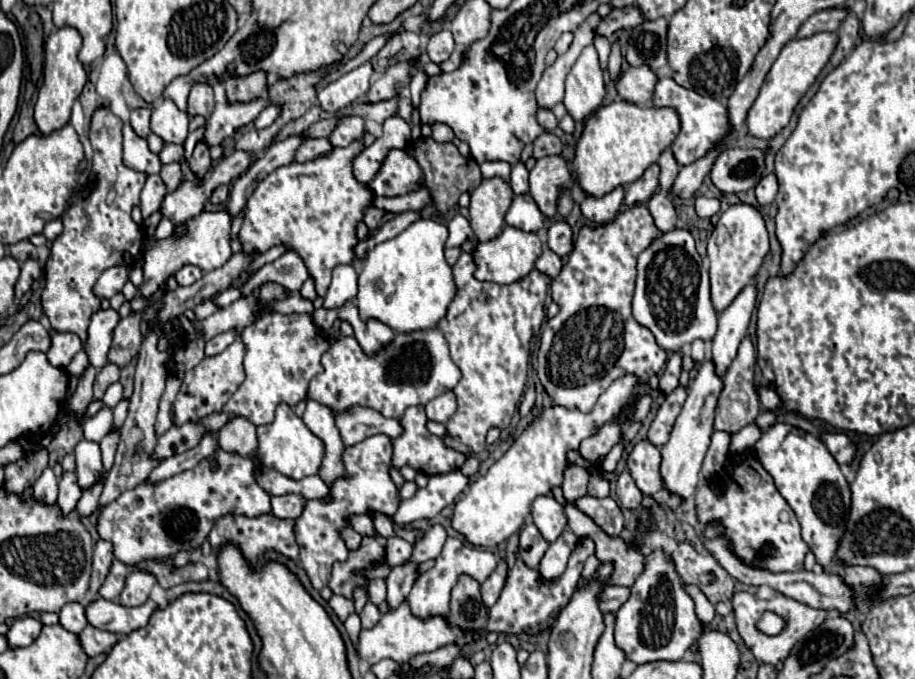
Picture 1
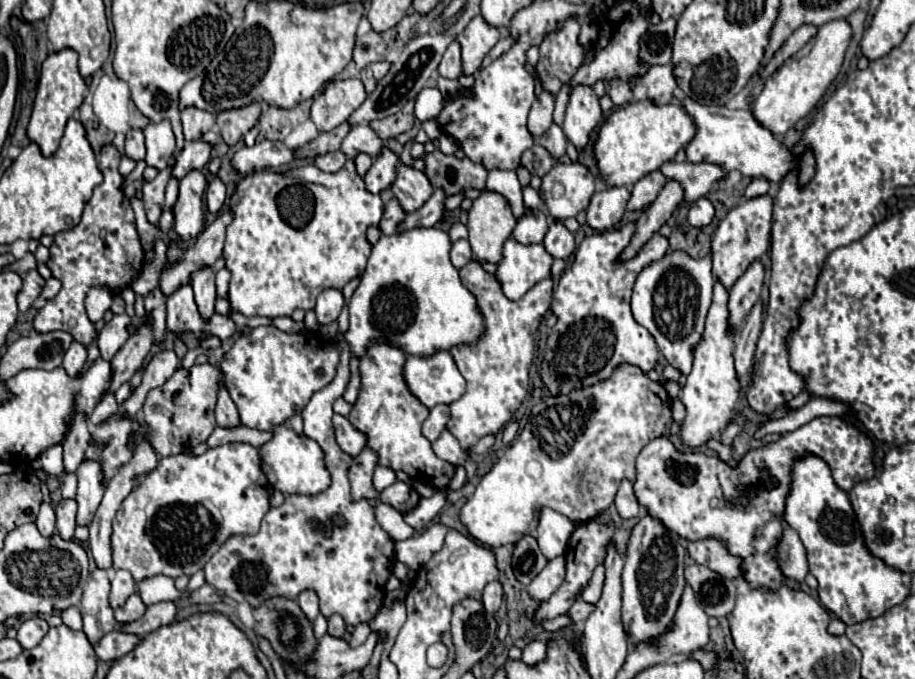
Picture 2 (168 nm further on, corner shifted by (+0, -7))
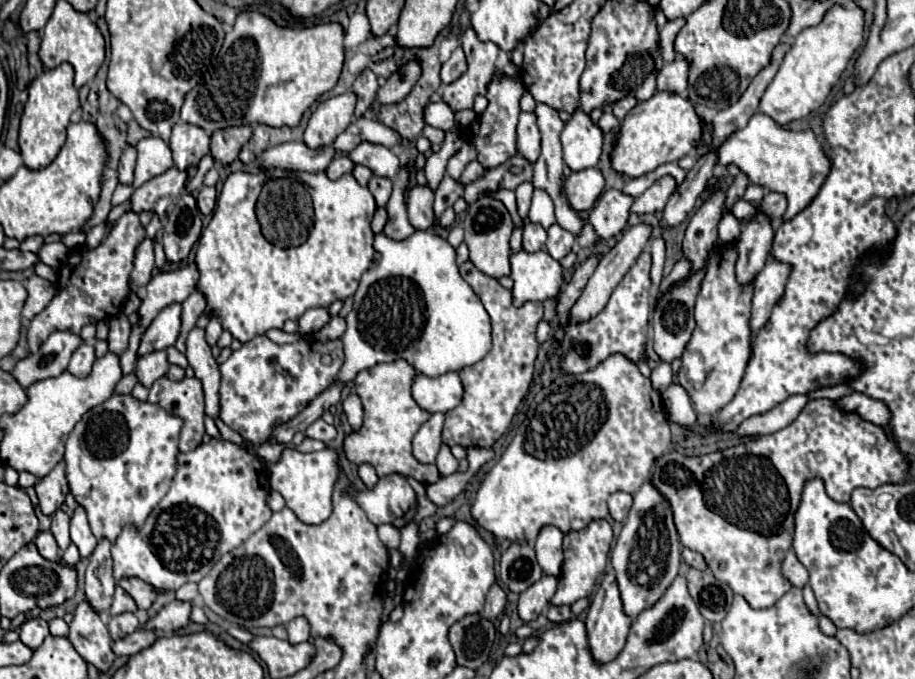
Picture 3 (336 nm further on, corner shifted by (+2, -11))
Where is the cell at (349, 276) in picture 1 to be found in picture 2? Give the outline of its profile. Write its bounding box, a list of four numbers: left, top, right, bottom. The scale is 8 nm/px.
[315,289,345,325]

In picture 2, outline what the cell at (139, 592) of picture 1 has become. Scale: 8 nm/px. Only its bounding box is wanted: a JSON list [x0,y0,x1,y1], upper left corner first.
[115,593,147,623]

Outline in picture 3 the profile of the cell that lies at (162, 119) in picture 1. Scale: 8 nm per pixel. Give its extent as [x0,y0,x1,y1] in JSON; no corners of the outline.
[133,135,173,187]

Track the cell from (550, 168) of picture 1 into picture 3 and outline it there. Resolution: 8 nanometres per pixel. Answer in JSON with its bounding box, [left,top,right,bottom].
[563,167,605,211]

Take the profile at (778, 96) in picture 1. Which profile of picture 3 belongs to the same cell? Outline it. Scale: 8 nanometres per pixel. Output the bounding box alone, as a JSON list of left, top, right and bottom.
[759,5,865,125]

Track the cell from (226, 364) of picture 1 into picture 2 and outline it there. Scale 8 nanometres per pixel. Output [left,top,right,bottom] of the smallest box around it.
[143,365,225,457]

